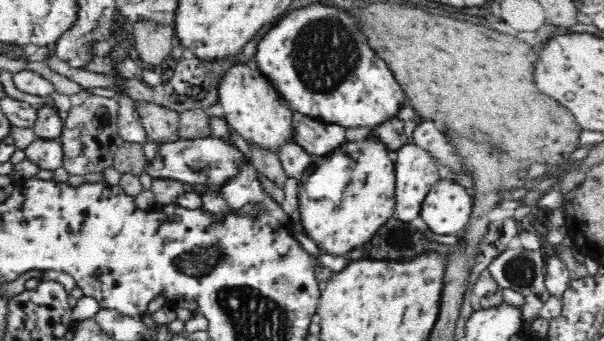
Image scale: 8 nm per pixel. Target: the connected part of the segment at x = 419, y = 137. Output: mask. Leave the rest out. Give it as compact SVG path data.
M424 121L424 124L420 122L414 128L413 140L415 146L430 152L430 155L436 158L439 163L451 167L453 171L456 170L456 173L462 173L458 158L452 154L450 146L446 144L446 138L438 132L438 128L434 128L432 122Z

